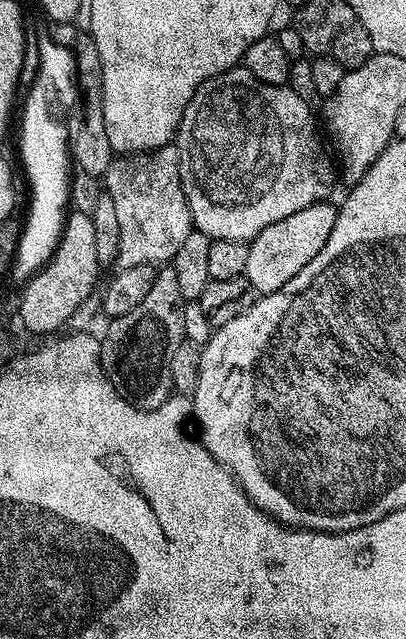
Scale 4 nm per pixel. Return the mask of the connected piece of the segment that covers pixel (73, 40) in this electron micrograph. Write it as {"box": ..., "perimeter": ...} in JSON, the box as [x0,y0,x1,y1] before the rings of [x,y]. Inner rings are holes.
{"box":[52,22,114,179],"perimeter":[[[58,22],[52,27],[54,41],[73,53],[76,62],[76,84],[80,94],[79,102],[85,107],[81,110],[81,123],[68,127],[68,150],[72,165],[80,173],[90,174],[100,179],[109,171],[114,160],[111,140],[107,140],[107,124],[103,124],[103,100],[101,99],[101,81],[103,68],[99,60],[99,48],[95,48],[95,40],[88,29],[73,22]]]}

